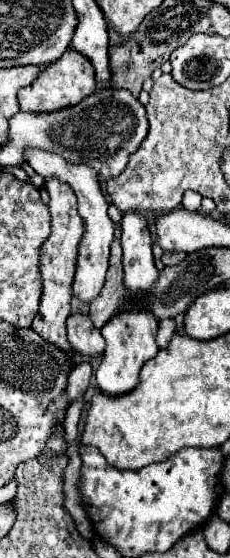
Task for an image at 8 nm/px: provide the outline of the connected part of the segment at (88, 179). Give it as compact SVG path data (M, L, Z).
M30 150L26 154L28 164L36 170L36 174L48 178L50 174L56 174L62 182L70 184L72 190L76 192L78 198L78 214L84 222L84 234L80 240L80 248L78 248L78 264L76 264L76 276L74 276L74 286L72 286L72 294L82 302L82 304L90 304L98 292L102 290L104 282L106 282L106 272L108 272L108 260L110 260L110 248L114 242L114 232L116 226L108 216L108 202L100 190L98 178L94 174L94 170L86 164L70 164L64 158L60 158L58 154L48 154L44 150Z

